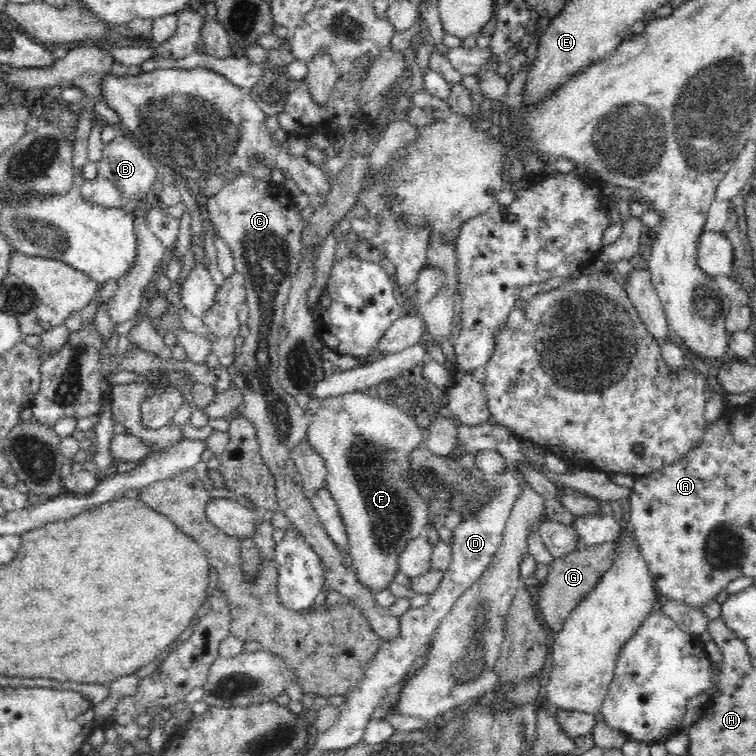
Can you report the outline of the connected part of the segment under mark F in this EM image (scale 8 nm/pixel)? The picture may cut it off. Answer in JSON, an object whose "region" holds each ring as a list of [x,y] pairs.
{"region":[[[364,390],[329,396],[321,401],[318,411],[310,417],[306,440],[326,463],[326,487],[336,500],[346,525],[350,565],[356,571],[360,583],[373,596],[376,591],[388,589],[388,584],[394,582],[394,576],[399,572],[398,555],[406,548],[409,540],[425,534],[426,528],[430,526],[431,502],[411,487],[409,478],[409,456],[424,443],[425,430],[397,406],[380,400],[373,393],[367,394]]]}

